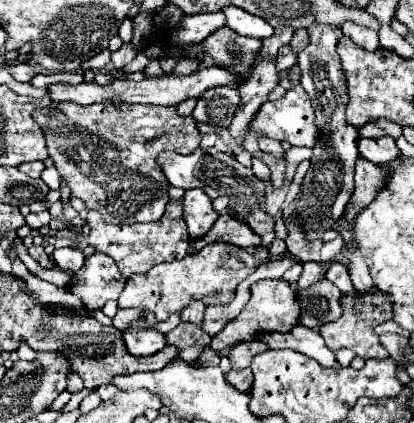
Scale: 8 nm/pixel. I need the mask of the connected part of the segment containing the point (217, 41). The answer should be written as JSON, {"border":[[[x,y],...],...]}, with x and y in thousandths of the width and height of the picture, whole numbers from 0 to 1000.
{"border":[[[527,69],[527,78],[498,87],[498,135],[473,135],[488,154],[556,154],[556,163],[585,163],[604,158],[604,144],[614,144],[614,125],[628,116],[628,92],[604,92],[565,78],[560,69]]]}

